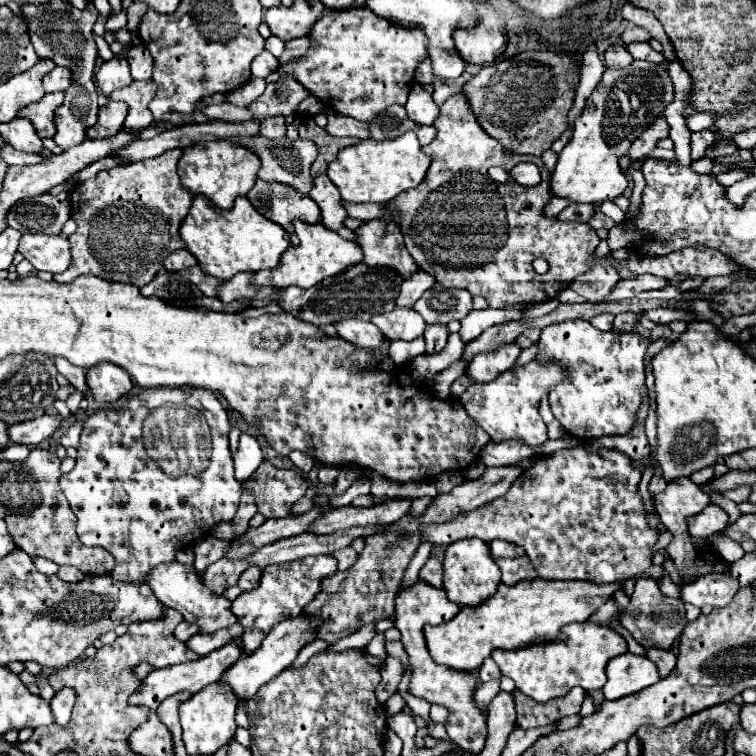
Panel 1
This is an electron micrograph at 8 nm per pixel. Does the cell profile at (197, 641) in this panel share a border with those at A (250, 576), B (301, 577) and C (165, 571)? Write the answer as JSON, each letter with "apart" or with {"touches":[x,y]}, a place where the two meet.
{"A":"apart","B":{"touches":[242,628]},"C":{"touches":[217,630]}}

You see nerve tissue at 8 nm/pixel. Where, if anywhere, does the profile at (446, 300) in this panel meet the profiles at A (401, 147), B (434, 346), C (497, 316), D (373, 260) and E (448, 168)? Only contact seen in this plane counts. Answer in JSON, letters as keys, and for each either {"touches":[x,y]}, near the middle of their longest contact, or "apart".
{"A":"apart","B":{"touches":[437,324]},"C":{"touches":[466,315]},"D":"apart","E":{"touches":[454,289]}}

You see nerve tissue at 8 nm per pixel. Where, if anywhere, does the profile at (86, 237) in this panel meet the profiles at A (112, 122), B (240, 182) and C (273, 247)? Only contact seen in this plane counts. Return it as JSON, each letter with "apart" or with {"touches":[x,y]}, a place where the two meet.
{"A":"apart","B":{"touches":[179,176]},"C":{"touches":[182,221]}}

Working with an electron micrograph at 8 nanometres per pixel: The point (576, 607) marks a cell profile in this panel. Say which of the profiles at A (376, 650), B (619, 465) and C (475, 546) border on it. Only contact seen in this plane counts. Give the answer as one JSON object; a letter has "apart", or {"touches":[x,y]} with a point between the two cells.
{"A":"apart","B":{"touches":[580,580]},"C":{"touches":[483,600]}}

